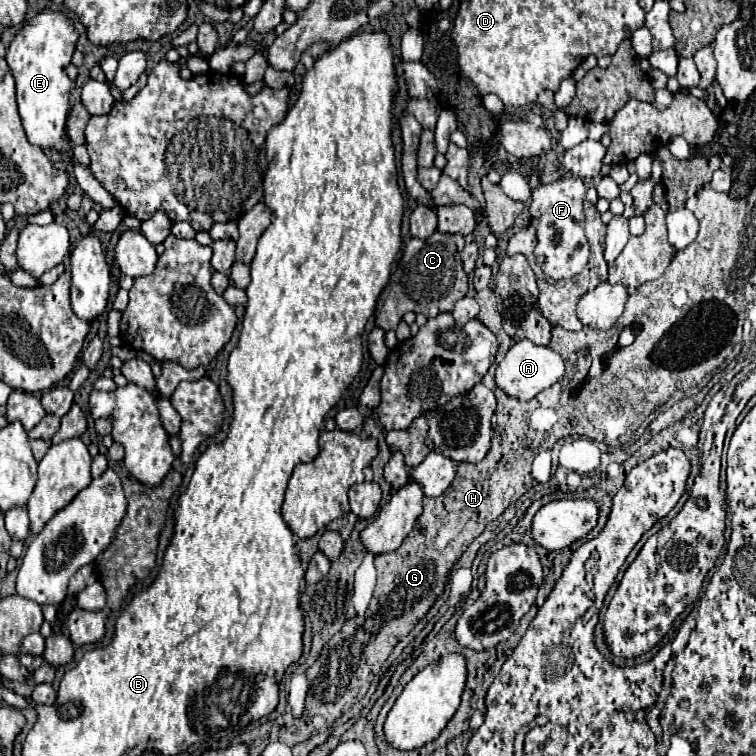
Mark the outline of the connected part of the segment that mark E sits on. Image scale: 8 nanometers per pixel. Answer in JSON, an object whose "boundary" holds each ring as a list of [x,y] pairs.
{"boundary":[[[43,9],[13,37],[5,55],[17,83],[19,115],[23,119],[27,139],[43,149],[55,147],[61,151],[71,151],[65,135],[71,79],[67,77],[65,67],[71,63],[77,39],[79,35],[67,13]]]}

